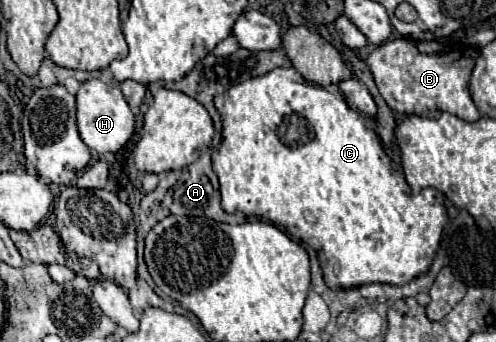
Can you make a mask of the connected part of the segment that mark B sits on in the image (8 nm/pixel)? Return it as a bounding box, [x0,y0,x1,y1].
[366,38,480,122]

